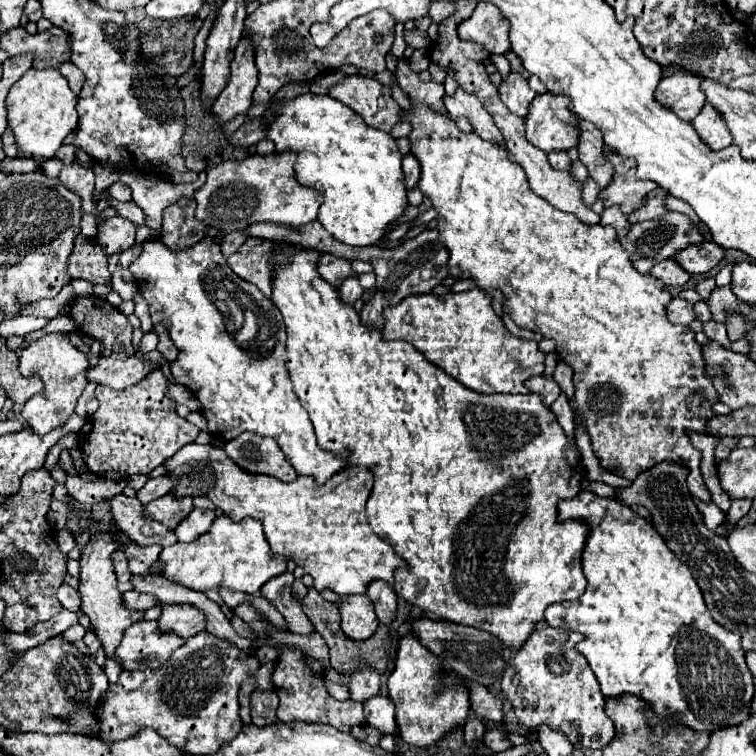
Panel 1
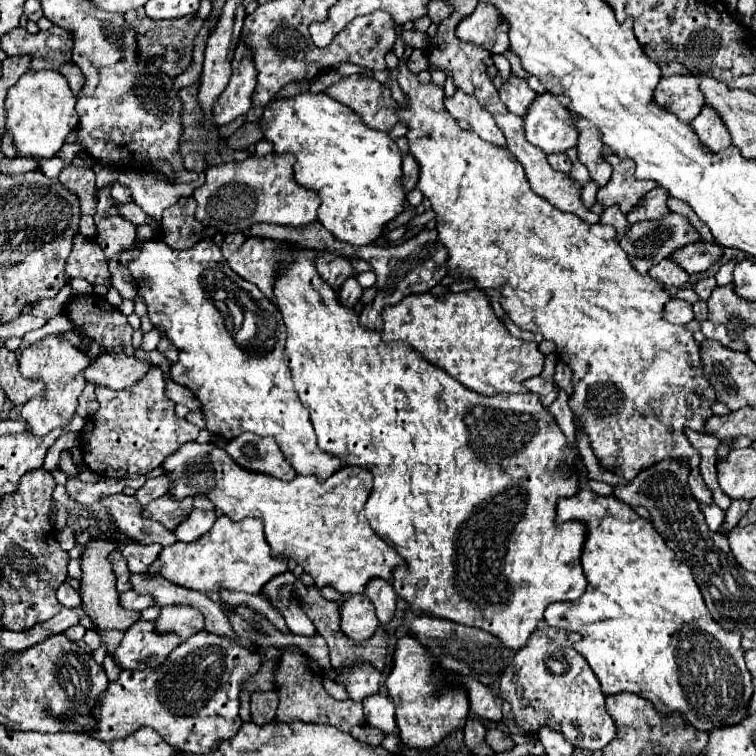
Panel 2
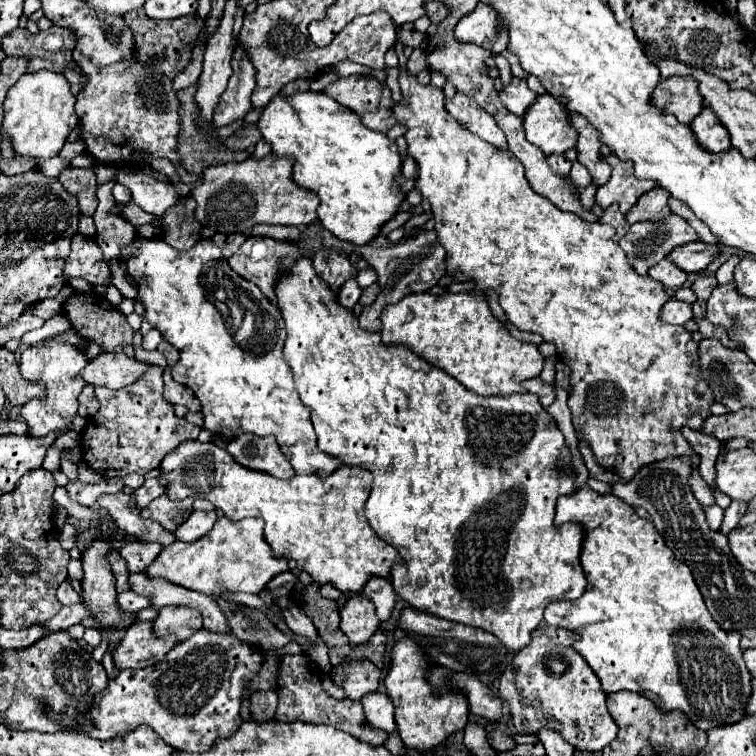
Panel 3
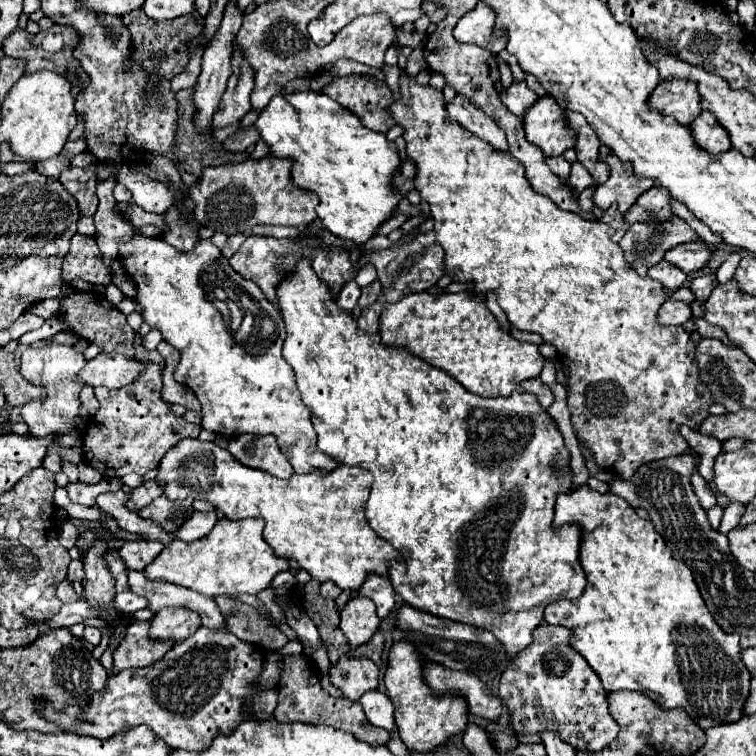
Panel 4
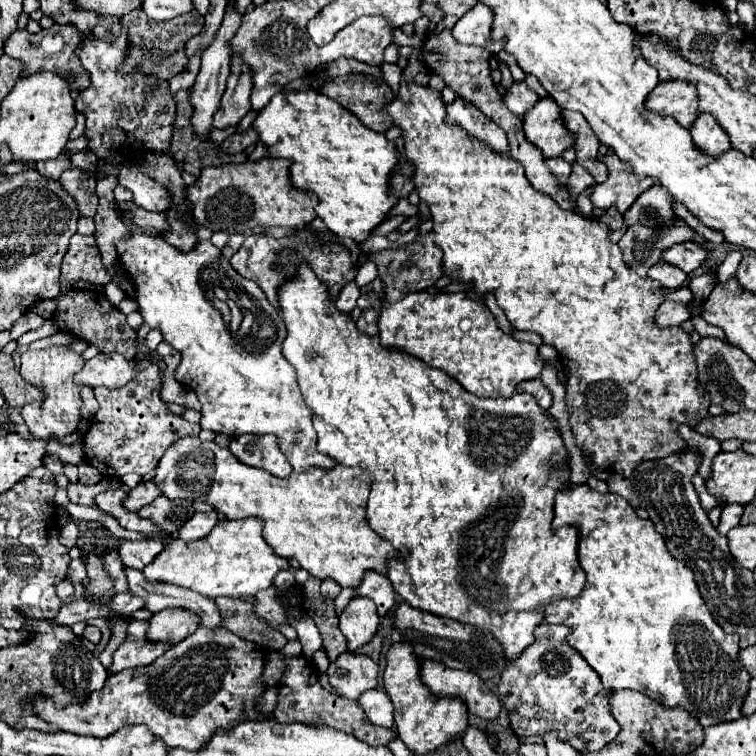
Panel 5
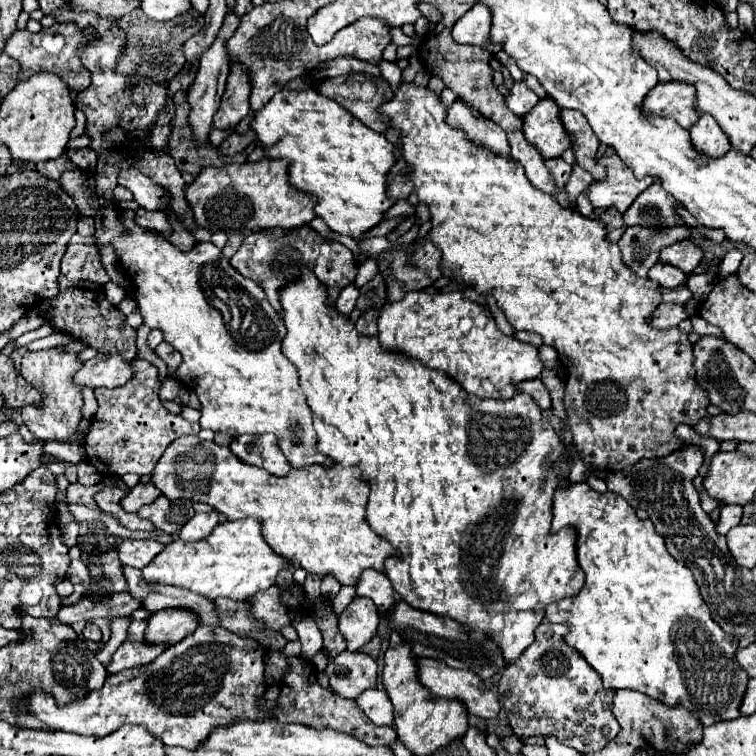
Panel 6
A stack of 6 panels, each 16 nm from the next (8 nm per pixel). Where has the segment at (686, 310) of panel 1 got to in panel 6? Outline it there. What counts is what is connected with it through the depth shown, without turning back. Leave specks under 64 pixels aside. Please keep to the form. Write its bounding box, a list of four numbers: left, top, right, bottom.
[648,302,688,328]

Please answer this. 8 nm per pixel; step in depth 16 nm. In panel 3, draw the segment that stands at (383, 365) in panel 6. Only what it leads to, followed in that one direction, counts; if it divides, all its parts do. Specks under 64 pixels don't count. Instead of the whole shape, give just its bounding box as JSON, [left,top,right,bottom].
[276,256,586,654]

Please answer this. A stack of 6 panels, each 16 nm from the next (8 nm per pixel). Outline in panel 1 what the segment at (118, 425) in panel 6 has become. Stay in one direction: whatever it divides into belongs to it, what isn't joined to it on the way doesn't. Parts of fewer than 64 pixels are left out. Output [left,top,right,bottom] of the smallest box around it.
[80,368,200,480]

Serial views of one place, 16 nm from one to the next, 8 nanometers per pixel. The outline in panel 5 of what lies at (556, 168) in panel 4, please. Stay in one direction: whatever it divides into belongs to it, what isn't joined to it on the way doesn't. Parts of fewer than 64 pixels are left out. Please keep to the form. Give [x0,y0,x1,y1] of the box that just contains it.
[546,156,572,188]

